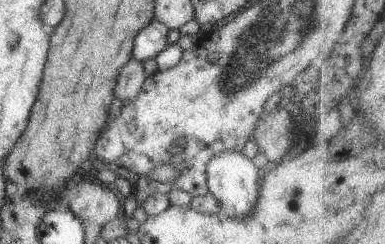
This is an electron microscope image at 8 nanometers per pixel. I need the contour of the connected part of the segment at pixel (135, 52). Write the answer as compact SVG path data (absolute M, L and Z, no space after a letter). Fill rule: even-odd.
M152 19L144 28L137 32L132 48L132 59L142 64L148 58L154 58L166 46L166 36L169 28Z

